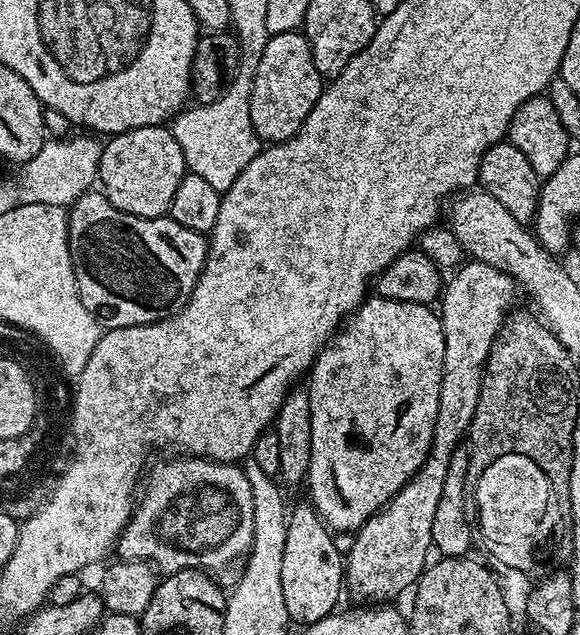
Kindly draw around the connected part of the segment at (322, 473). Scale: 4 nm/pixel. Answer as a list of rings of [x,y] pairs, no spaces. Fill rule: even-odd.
[[[369,297],[349,316],[344,326],[330,339],[328,347],[323,348],[318,353],[317,360],[307,375],[311,413],[311,459],[307,478],[307,486],[309,485],[307,499],[329,531],[333,533],[338,533],[338,531],[356,532],[357,528],[362,527],[373,515],[382,510],[390,499],[395,498],[399,489],[403,489],[403,485],[407,485],[409,478],[427,461],[435,433],[435,413],[439,413],[439,385],[441,384],[441,370],[443,369],[444,344],[441,317],[432,306],[423,303]]]

